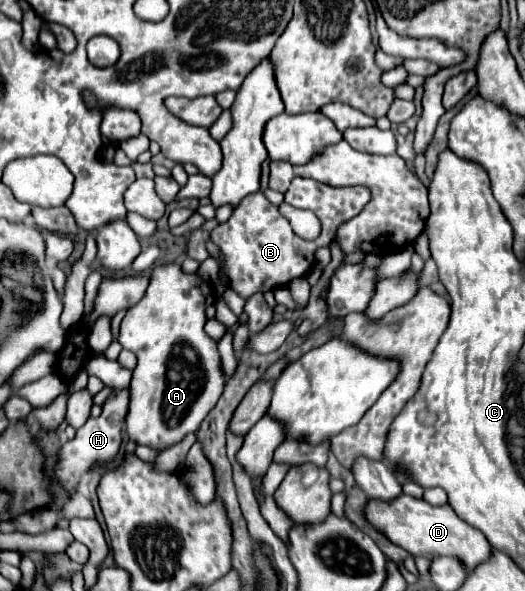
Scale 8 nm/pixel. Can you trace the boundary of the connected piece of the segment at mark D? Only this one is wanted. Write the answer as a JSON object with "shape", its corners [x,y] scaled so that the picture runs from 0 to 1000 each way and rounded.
{"shape":[[[764,836],[749,849],[699,846],[699,853],[691,856],[691,870],[718,900],[737,907],[749,920],[764,924],[787,941],[810,941],[821,948],[836,941],[870,941],[886,951],[890,961],[905,961],[935,937],[928,910],[905,893],[897,893],[890,883],[882,883],[851,853],[825,860],[806,843],[794,846],[775,836]]]}

